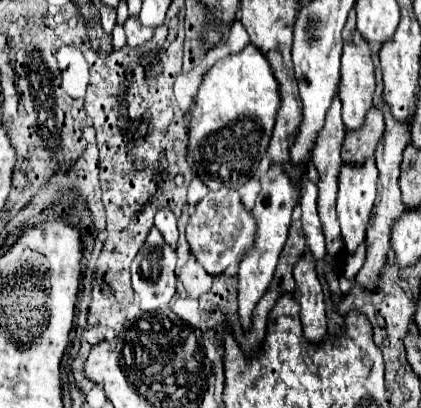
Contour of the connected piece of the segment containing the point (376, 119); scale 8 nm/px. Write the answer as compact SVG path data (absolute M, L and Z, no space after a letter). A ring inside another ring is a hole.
M369 108L365 116L365 124L357 132L345 132L341 158L343 162L363 162L375 154L375 146L381 140L381 132L385 128L383 114L379 108Z

